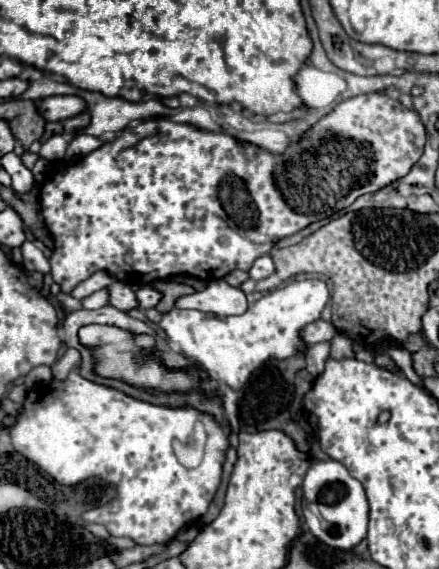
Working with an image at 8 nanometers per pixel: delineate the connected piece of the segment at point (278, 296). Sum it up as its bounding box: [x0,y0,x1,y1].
[160,279,328,391]

